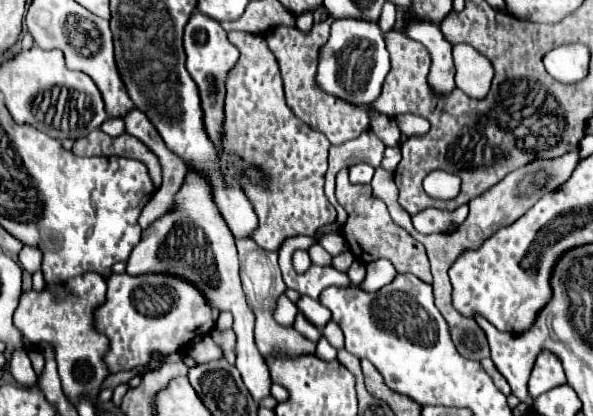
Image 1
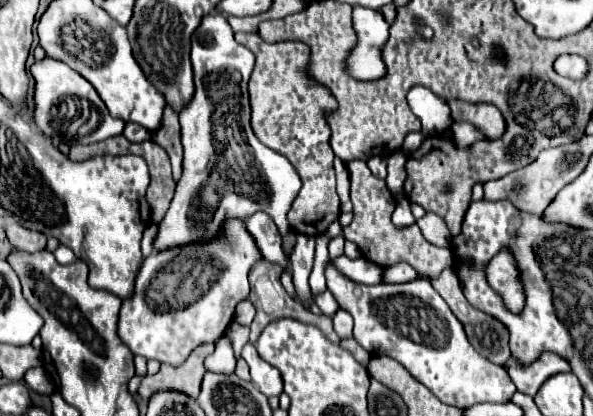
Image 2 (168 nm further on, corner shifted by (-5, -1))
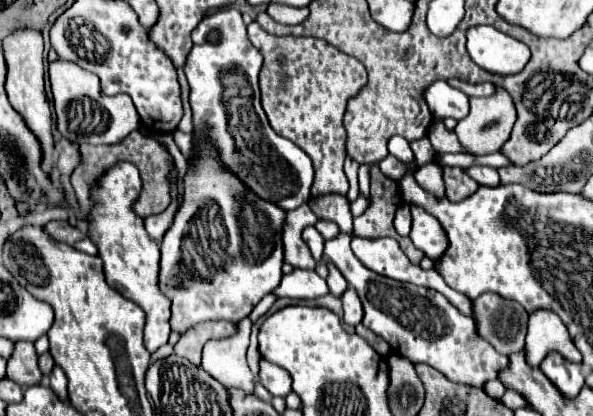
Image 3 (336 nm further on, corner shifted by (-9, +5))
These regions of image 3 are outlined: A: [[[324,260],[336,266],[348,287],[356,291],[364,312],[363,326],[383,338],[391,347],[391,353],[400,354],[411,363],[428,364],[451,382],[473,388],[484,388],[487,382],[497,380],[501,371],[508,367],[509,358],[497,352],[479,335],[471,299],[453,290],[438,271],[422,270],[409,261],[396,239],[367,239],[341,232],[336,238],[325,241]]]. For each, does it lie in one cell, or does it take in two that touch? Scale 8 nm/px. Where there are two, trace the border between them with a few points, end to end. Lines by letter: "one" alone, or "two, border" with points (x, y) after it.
A: two, border (352, 235), (350, 250), (363, 265), (380, 275), (434, 289), (463, 313), (473, 317)

